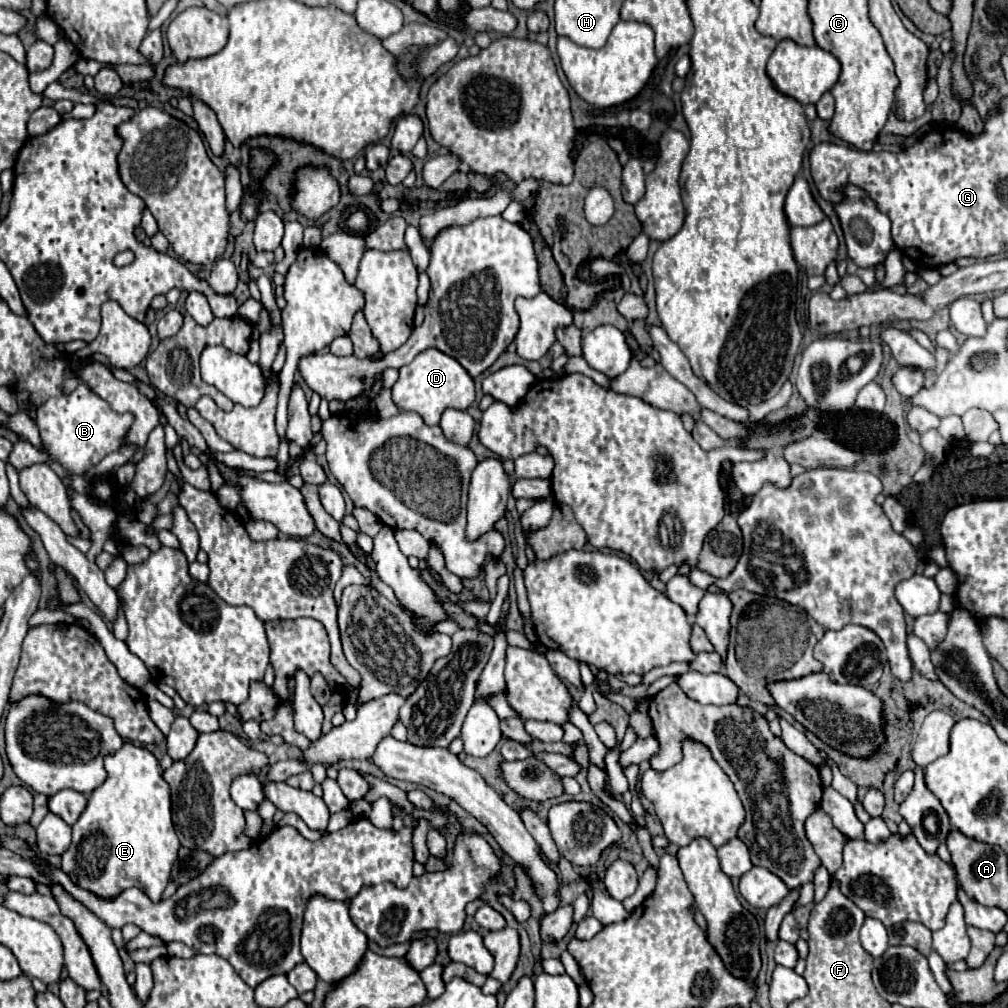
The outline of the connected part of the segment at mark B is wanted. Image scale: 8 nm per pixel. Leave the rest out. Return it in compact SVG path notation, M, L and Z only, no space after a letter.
M79 385L71 395L49 399L37 409L37 427L43 445L53 461L59 461L69 473L83 475L91 465L97 465L105 455L117 451L133 421L133 415L117 415L109 403L91 393L86 385Z

